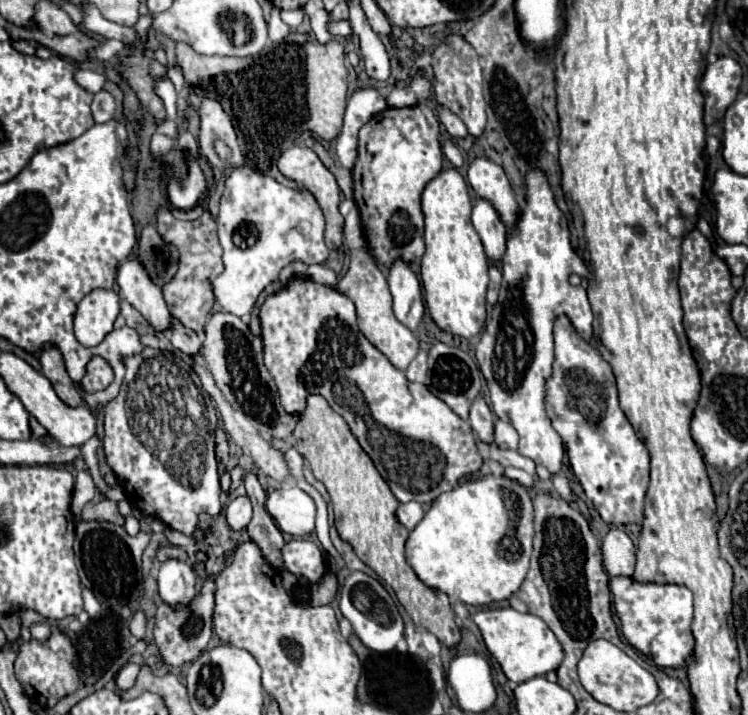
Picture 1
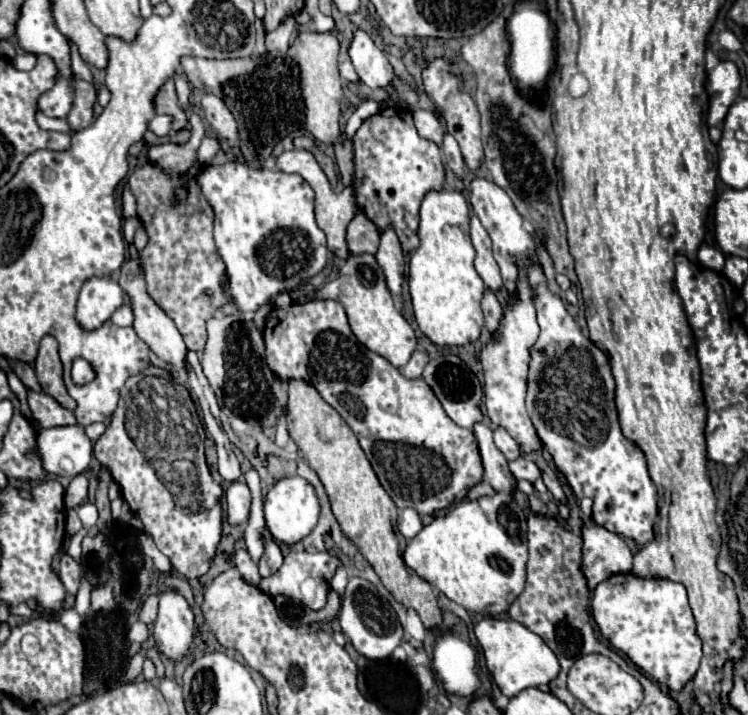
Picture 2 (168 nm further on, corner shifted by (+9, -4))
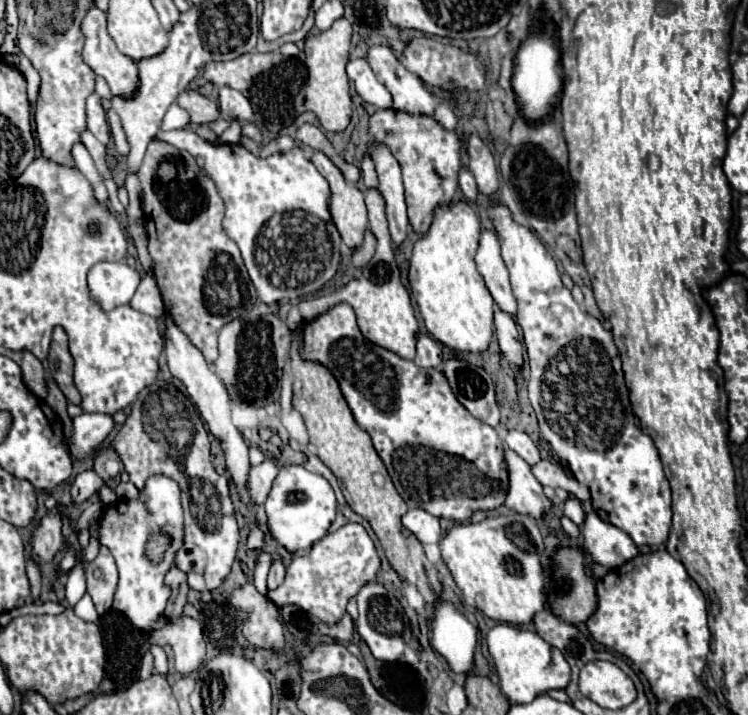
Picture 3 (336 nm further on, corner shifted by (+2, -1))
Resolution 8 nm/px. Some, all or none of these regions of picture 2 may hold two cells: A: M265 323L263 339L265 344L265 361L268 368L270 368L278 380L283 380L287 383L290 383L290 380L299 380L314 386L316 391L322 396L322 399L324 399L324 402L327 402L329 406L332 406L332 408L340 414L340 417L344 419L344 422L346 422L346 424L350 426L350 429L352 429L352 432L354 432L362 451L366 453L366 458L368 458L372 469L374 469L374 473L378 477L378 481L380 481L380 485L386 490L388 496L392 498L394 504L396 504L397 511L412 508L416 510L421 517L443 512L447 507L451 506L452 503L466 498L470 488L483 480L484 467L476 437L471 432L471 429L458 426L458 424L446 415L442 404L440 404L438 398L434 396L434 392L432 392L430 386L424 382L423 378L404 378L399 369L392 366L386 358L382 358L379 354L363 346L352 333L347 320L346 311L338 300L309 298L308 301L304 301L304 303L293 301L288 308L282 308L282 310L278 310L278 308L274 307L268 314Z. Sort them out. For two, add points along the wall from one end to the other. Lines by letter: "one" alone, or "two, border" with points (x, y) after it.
A: one

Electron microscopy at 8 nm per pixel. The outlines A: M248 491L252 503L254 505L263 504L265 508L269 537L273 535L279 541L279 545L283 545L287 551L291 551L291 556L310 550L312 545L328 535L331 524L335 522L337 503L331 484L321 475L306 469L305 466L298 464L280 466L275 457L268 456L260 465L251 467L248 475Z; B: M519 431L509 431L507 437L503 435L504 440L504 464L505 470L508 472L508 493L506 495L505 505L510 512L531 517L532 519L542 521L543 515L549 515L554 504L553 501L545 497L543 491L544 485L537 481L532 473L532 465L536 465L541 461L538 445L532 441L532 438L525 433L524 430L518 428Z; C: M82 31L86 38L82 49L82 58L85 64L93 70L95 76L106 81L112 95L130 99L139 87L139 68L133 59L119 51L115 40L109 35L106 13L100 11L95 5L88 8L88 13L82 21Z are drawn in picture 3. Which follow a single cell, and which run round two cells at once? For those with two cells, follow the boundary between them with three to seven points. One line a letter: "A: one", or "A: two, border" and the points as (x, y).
A: two, border (280, 466), (271, 485), (263, 503)
B: two, border (505, 447), (514, 450), (531, 466)
C: one

